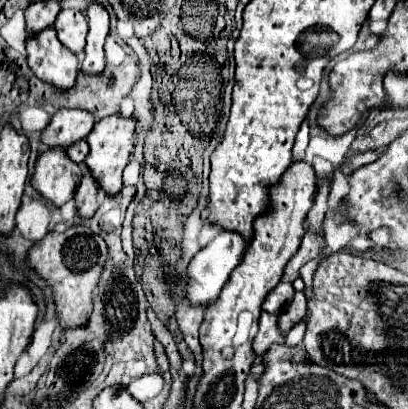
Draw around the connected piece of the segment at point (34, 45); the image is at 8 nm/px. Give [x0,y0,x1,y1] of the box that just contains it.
[26,25,78,89]

